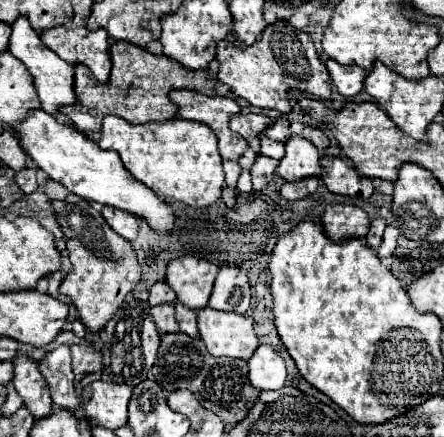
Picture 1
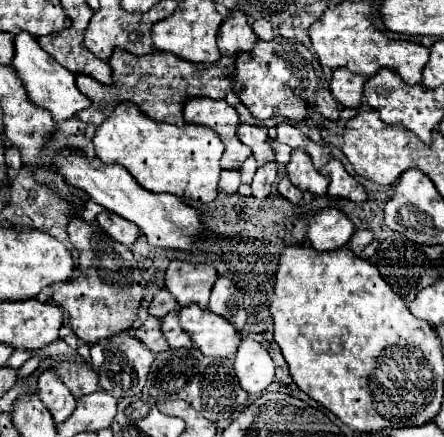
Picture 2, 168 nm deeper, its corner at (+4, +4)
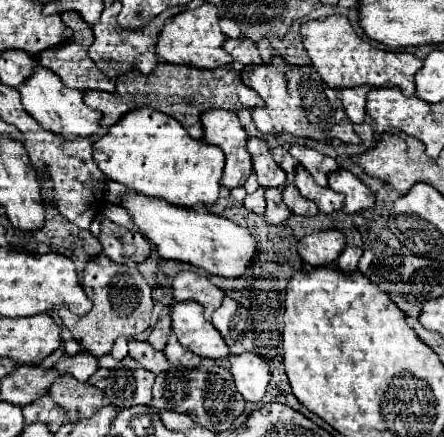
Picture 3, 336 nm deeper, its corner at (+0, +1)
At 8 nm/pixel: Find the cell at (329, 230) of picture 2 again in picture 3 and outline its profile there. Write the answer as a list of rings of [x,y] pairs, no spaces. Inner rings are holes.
[[[328,229],[328,231],[314,231],[298,241],[298,253],[300,257],[318,267],[318,265],[332,265],[342,249],[346,247],[346,235],[338,229]]]

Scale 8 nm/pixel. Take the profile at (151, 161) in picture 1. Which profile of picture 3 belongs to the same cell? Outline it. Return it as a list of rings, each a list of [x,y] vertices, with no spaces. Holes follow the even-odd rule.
[[[144,107],[126,113],[94,143],[94,161],[106,177],[126,185],[130,191],[160,197],[174,205],[212,205],[220,197],[220,179],[224,169],[222,149],[192,139],[174,117],[156,109]]]

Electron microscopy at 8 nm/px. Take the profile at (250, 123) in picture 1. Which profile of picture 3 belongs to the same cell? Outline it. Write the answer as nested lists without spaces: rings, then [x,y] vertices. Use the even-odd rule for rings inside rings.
[[[250,137],[246,143],[246,149],[252,155],[258,183],[262,187],[284,187],[286,173],[276,165],[276,161],[272,161],[272,153],[270,153],[268,143],[258,137]]]

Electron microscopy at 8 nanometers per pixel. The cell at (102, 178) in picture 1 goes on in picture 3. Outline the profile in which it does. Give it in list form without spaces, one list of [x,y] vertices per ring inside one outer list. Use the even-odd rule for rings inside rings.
[[[126,191],[120,199],[122,199],[120,205],[128,211],[138,231],[156,247],[162,259],[192,263],[196,267],[206,269],[210,275],[240,277],[244,275],[244,269],[250,265],[258,249],[258,243],[248,233],[248,229],[214,213],[200,213],[194,209],[178,207],[164,199],[138,195],[134,191]]]

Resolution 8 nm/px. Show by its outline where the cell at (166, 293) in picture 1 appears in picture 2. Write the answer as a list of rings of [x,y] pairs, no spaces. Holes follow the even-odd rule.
[[[162,288],[162,290],[156,292],[156,296],[154,296],[154,300],[152,300],[150,308],[148,308],[148,314],[158,318],[158,320],[162,320],[174,308],[176,308],[176,300],[172,298],[172,294],[166,288]]]

